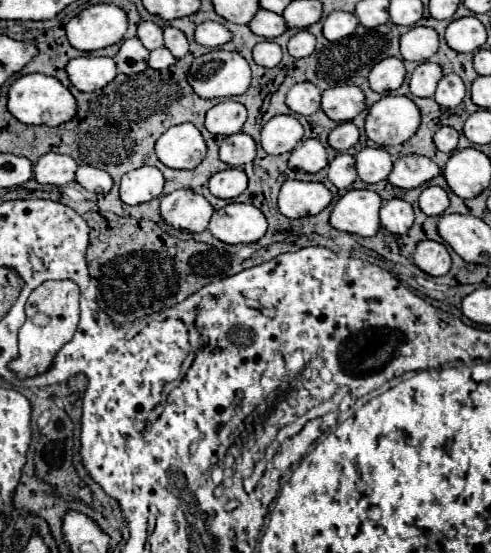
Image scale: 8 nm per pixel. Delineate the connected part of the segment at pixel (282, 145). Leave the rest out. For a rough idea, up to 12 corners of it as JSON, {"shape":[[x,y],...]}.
{"shape":[[294,115],[272,117],[262,131],[270,155],[290,153],[304,135]]}

